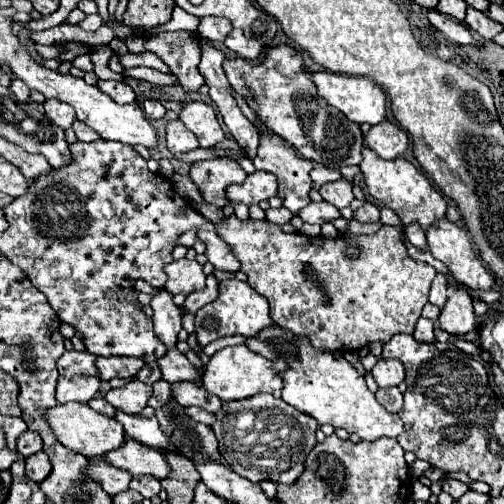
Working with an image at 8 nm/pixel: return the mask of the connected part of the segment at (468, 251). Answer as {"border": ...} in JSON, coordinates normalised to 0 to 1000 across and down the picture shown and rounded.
{"border":[[[871,433],[847,456],[847,488],[915,563],[950,575],[970,575],[978,567],[978,544],[942,504],[927,456],[911,452],[887,433]]]}

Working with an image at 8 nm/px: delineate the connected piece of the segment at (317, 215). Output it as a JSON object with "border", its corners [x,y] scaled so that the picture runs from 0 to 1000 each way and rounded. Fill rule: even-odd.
{"border":[[[613,401],[605,413],[593,417],[593,433],[613,444],[645,444],[673,429],[673,417],[653,401]]]}

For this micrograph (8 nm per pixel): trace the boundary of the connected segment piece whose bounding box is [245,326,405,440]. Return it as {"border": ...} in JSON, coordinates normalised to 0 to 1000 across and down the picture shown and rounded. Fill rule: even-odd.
{"border":[[[554,647],[522,651],[518,663],[490,671],[486,687],[498,698],[534,706],[542,714],[569,714],[573,730],[554,738],[562,750],[558,790],[593,817],[621,825],[633,841],[657,841],[661,849],[681,849],[692,861],[704,857],[716,873],[748,873],[756,865],[788,869],[796,857],[804,857],[804,841],[792,833],[792,821],[768,817],[744,794],[744,782],[728,770],[724,750],[685,710],[669,714],[657,698],[629,694],[613,675]]]}

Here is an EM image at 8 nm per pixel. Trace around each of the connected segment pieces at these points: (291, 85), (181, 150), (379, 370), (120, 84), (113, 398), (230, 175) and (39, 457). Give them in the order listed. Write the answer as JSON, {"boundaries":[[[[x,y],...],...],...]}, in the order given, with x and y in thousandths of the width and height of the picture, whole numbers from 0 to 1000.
{"boundaries":[[[[573,87],[538,91],[518,127],[502,131],[482,115],[446,119],[442,139],[454,155],[454,167],[482,194],[490,194],[490,179],[506,187],[506,202],[494,202],[494,210],[510,218],[514,234],[534,258],[550,262],[562,278],[581,286],[601,313],[653,333],[677,333],[716,321],[720,266],[712,246],[688,238],[681,222],[673,222],[657,206],[645,206],[645,198],[629,190],[625,167],[601,139],[601,111],[585,95],[577,95]]],[[[343,238],[331,250],[331,294],[343,310],[351,310],[395,294],[395,282],[391,282],[391,270],[375,262],[355,238]]],[[[756,710],[740,734],[736,734],[744,758],[752,770],[776,770],[776,766],[792,766],[804,750],[804,730],[792,714],[764,714]]],[[[196,159],[192,175],[220,190],[232,206],[256,206],[268,202],[268,183],[260,171],[252,171],[244,159]]],[[[260,754],[240,770],[220,770],[204,790],[248,821],[272,821],[292,806],[300,778],[304,774],[296,762],[288,762],[280,754]]],[[[458,313],[395,317],[379,325],[379,357],[391,365],[407,397],[423,401],[423,365],[474,365],[486,357],[486,337]]],[[[77,897],[77,901],[65,901],[50,913],[50,940],[58,952],[69,952],[69,956],[81,956],[93,948],[93,940],[101,937],[101,921],[97,921],[97,909],[89,897]]]]}

